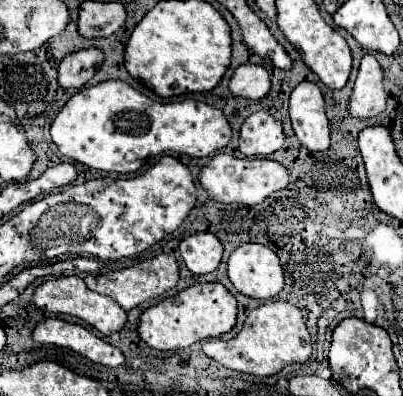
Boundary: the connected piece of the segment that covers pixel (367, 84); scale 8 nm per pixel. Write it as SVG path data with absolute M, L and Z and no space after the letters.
M373 54L361 58L359 74L353 86L349 112L355 118L371 118L385 110L385 90L383 90L383 68Z

